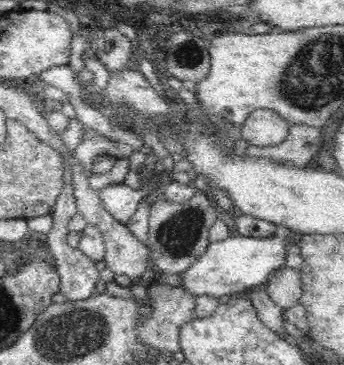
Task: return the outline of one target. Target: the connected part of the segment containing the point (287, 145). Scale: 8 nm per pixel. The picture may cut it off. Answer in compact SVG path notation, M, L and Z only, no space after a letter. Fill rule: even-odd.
M294 124L289 128L286 140L277 146L248 146L246 154L251 158L264 158L277 164L294 164L306 168L314 154L320 150L320 128L310 124Z

